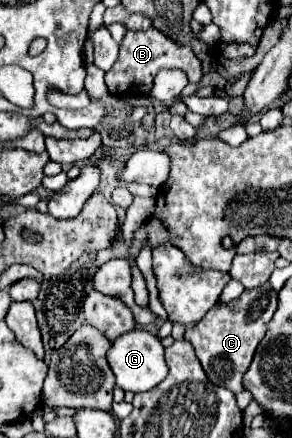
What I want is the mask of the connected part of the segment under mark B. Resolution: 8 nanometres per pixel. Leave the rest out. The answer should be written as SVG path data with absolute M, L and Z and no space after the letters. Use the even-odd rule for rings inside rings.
M148 29L148 31L140 31L140 33L132 33L126 31L126 37L120 43L120 55L118 61L114 63L114 67L106 73L106 85L108 91L112 95L120 95L120 93L132 93L132 95L148 95L152 91L154 85L154 77L162 71L162 69L180 69L188 75L190 83L198 83L202 79L202 71L200 71L200 59L192 53L192 49L184 49L176 43L172 43L172 39L164 37L158 29Z

